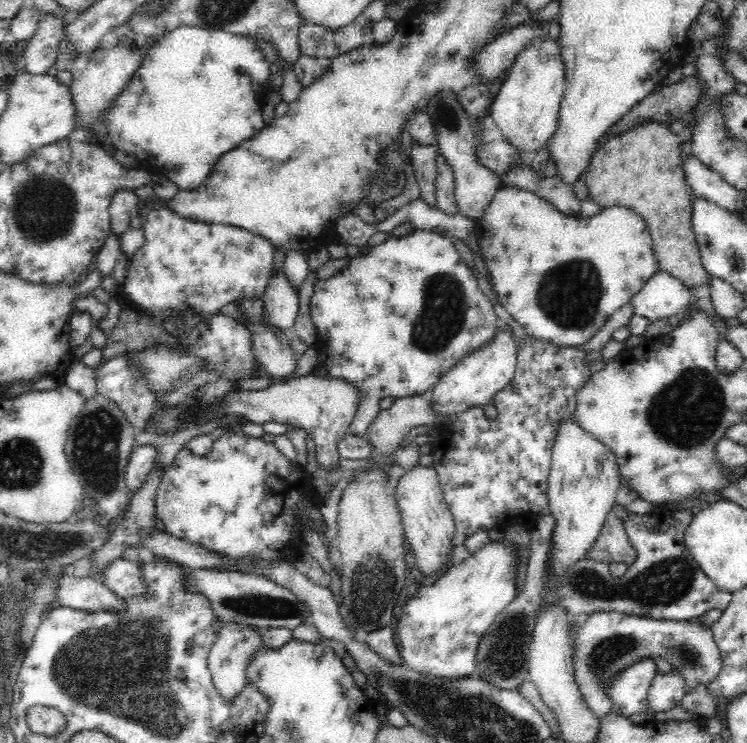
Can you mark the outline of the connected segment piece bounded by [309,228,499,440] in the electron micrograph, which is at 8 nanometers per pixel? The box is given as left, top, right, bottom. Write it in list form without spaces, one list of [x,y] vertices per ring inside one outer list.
[[[412,228],[406,235],[400,237],[390,236],[380,245],[370,249],[365,255],[357,255],[350,258],[349,263],[340,272],[328,279],[317,279],[315,281],[313,294],[310,297],[310,317],[317,332],[317,339],[313,349],[317,353],[317,364],[311,373],[322,377],[338,377],[348,381],[358,390],[357,412],[354,415],[349,432],[353,436],[358,436],[363,440],[367,438],[367,433],[373,419],[379,414],[379,401],[382,398],[404,398],[412,397],[415,394],[426,394],[431,388],[446,374],[456,366],[463,358],[466,358],[472,351],[480,350],[486,343],[492,342],[496,336],[499,320],[492,309],[492,303],[480,287],[472,270],[464,263],[460,257],[452,237],[436,231],[425,231]]]

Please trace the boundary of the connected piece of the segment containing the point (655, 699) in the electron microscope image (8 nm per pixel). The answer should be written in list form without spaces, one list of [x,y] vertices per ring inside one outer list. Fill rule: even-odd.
[[[668,666],[666,672],[656,672],[647,691],[651,712],[666,712],[680,704],[685,696],[685,680],[679,669]]]

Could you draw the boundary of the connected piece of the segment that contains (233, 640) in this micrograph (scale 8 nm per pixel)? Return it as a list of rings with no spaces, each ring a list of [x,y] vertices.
[[[222,620],[221,623],[217,623],[216,640],[214,640],[212,648],[208,652],[207,667],[212,673],[217,693],[225,701],[232,701],[247,685],[245,669],[249,665],[249,659],[257,651],[257,647],[261,647],[263,643],[260,633],[256,632],[257,629],[254,626],[238,624],[237,622],[225,622],[225,620]]]

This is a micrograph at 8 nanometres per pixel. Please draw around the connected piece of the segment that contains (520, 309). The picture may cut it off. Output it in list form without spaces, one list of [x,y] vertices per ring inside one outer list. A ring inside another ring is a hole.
[[[502,187],[489,202],[480,222],[480,234],[502,242],[480,246],[486,268],[500,304],[524,327],[529,336],[558,346],[579,347],[591,342],[615,310],[627,301],[656,271],[660,270],[647,224],[628,207],[604,208],[592,218],[564,215],[540,195],[519,187]]]

